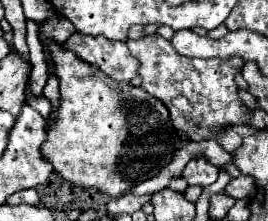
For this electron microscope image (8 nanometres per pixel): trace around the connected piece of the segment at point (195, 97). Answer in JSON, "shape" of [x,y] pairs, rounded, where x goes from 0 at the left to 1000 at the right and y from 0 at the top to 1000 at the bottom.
{"shape":[[[556,158],[504,186],[481,176],[474,213],[489,249],[526,276],[526,394],[631,493],[638,557],[660,584],[660,602],[698,611],[713,638],[757,638],[780,629],[795,584],[922,548],[929,493],[899,466],[884,430],[884,385],[869,367],[877,330],[907,303],[907,267],[683,258],[638,213],[623,176],[593,158]]]}

